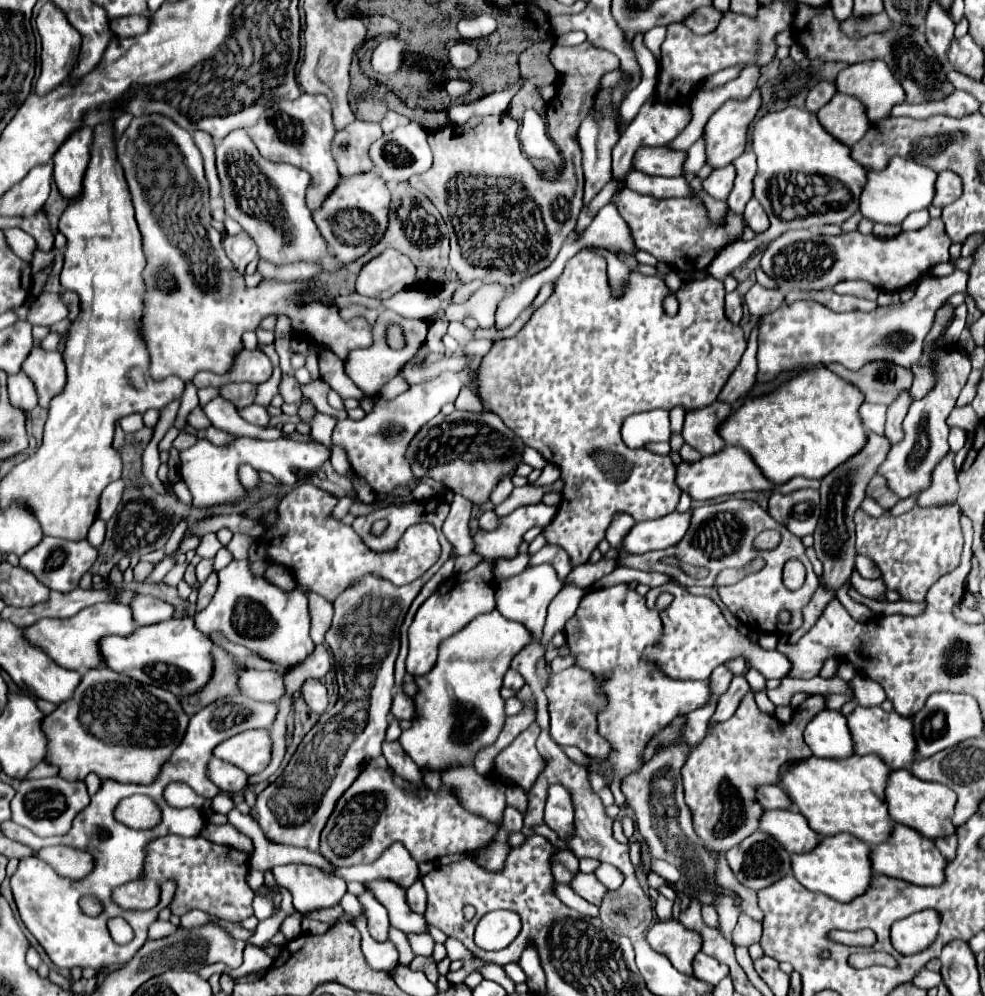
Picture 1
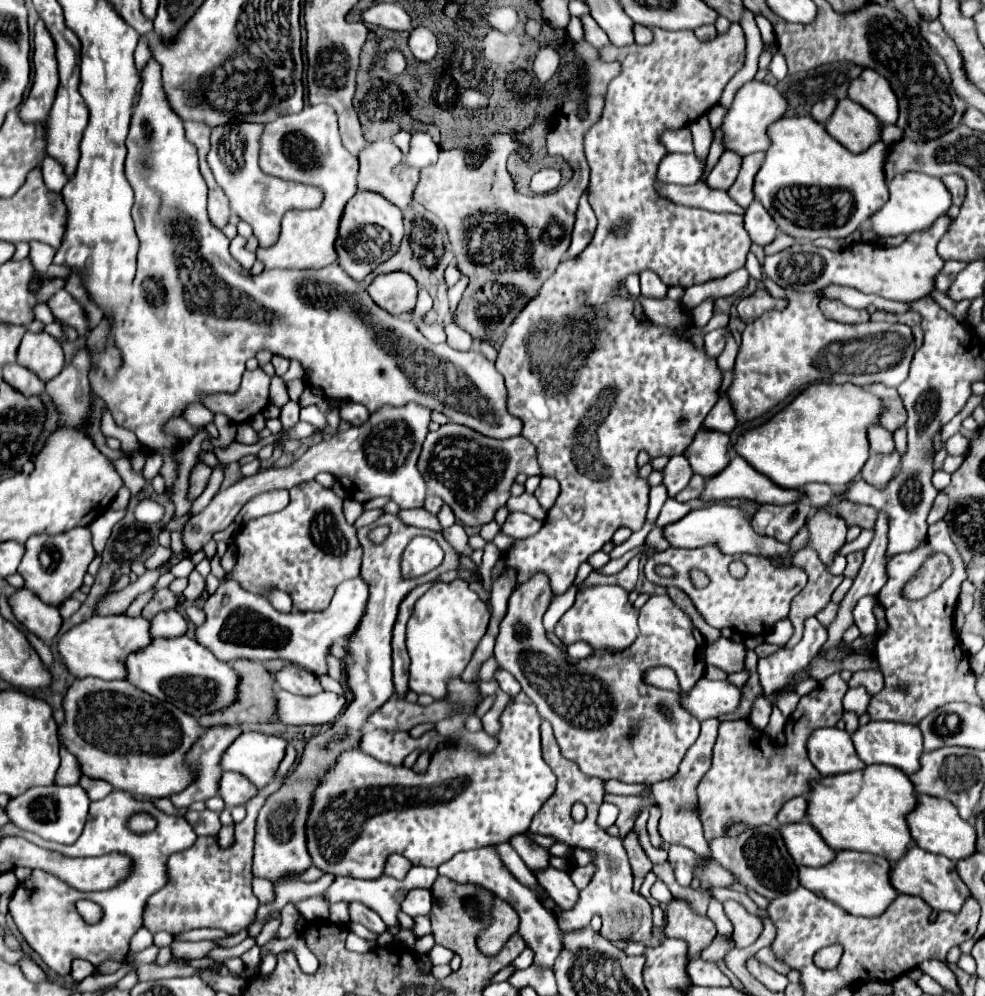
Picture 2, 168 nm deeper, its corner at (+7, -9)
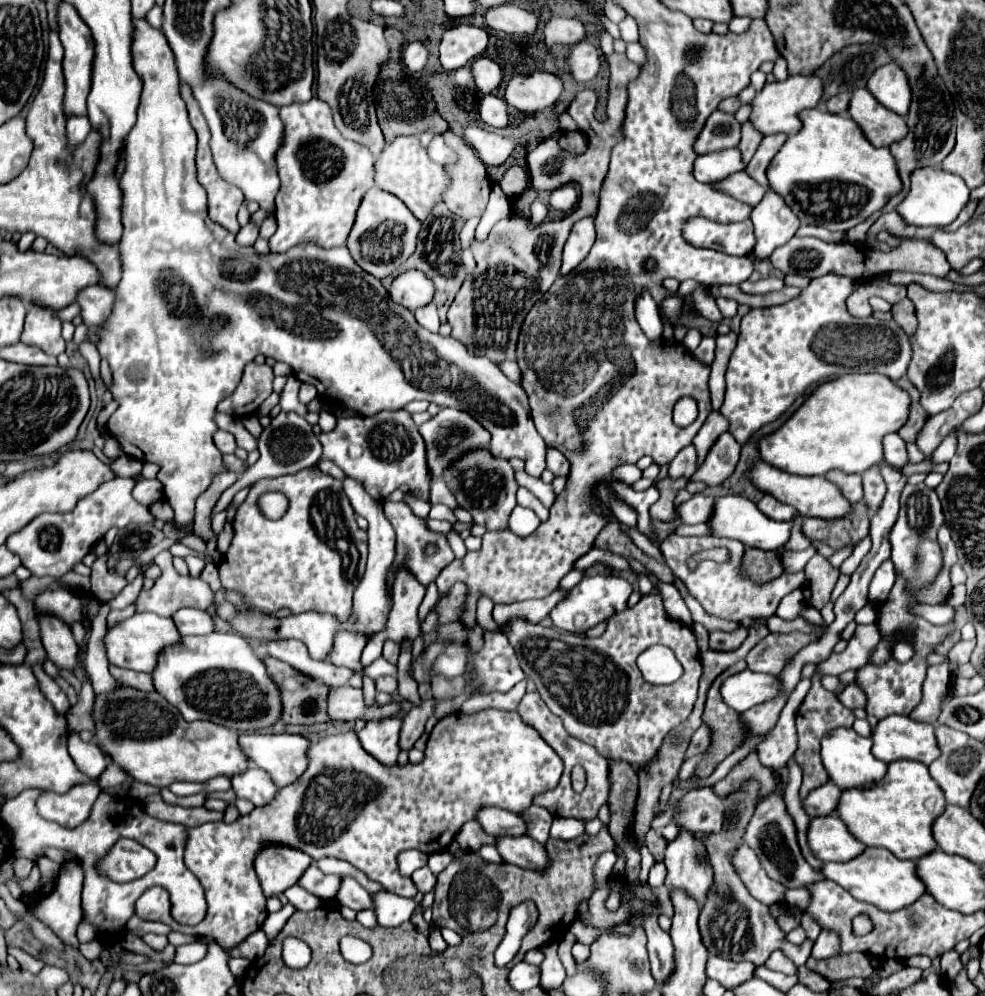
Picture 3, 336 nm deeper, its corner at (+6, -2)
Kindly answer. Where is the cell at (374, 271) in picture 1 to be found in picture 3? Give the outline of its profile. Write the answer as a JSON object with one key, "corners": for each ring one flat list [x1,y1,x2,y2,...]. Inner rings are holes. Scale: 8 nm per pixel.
{"corners":[[409,269,399,273,391,285,389,285,389,295,393,301,399,305,415,311,417,307,425,305,433,297,433,283,425,277,425,273,417,269]]}

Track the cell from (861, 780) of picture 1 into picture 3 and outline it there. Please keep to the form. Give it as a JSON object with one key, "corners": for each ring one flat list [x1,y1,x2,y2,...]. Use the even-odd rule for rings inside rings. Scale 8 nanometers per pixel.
{"corners":[[893,761,881,781,865,787,841,789,835,807,837,817,849,833,869,847,885,847,899,859,919,859,937,847,931,835,931,821,945,809,945,799,937,783,929,777,927,765,919,761]]}

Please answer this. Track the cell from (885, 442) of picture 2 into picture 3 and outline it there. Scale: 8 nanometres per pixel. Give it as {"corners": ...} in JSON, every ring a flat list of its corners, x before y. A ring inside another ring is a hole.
{"corners":[[889,433,883,437,883,461,895,469,901,469,907,463,905,441,897,433]]}

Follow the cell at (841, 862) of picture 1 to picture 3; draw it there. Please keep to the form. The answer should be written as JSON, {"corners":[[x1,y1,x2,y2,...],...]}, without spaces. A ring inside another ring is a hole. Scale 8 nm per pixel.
{"corners":[[867,847,861,855,847,863,825,863,819,873,847,889,855,899,867,901,875,905,877,909,883,911,897,911,903,909,905,905,917,901,921,893,925,893,925,885,921,879,915,875,915,863,913,861,903,861,897,859,891,851,887,849,877,849,877,847]]}

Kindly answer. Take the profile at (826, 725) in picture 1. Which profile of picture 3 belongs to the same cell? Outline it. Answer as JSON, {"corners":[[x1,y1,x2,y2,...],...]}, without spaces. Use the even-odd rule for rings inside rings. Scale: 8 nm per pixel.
{"corners":[[837,727,825,733,821,741,821,761,827,769,827,775,833,783,839,787,863,787,871,785,873,781,879,781,885,775,887,765,883,761,877,761,871,753,871,745,867,737,857,735,853,729]]}

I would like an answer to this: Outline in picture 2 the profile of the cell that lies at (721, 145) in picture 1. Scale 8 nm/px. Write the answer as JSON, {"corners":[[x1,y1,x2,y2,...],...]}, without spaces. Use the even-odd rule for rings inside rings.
{"corners":[[748,82,746,86,740,88,740,92,734,98,734,104,730,106,724,122,722,122,722,130,726,134,726,148,734,150,740,156,748,156,752,152,760,152,760,150,768,150,768,126,772,122,776,122,778,118,782,118,788,110,788,102,784,100,784,94,778,92,774,86,766,84,766,82]]}

